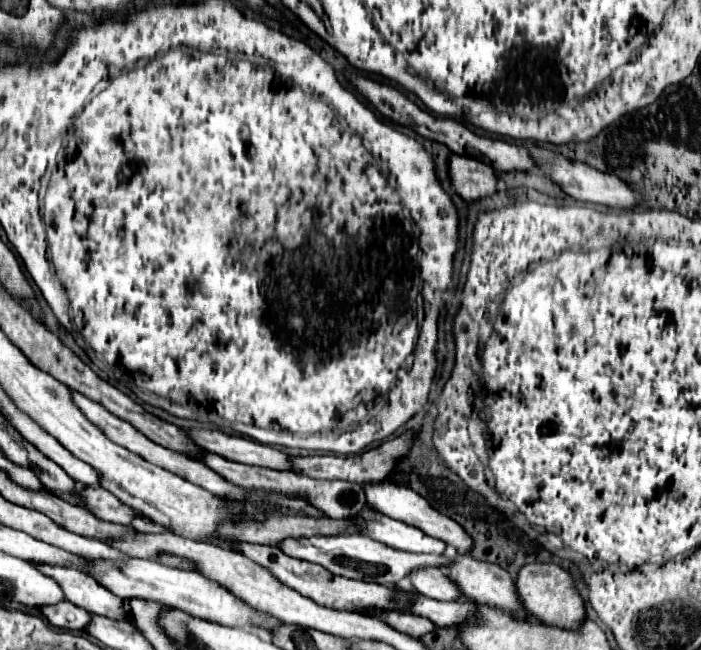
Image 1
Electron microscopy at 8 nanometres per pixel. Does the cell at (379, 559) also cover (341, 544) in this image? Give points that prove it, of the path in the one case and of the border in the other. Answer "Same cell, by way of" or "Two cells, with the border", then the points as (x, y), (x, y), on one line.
Same cell, by way of (360, 553)

